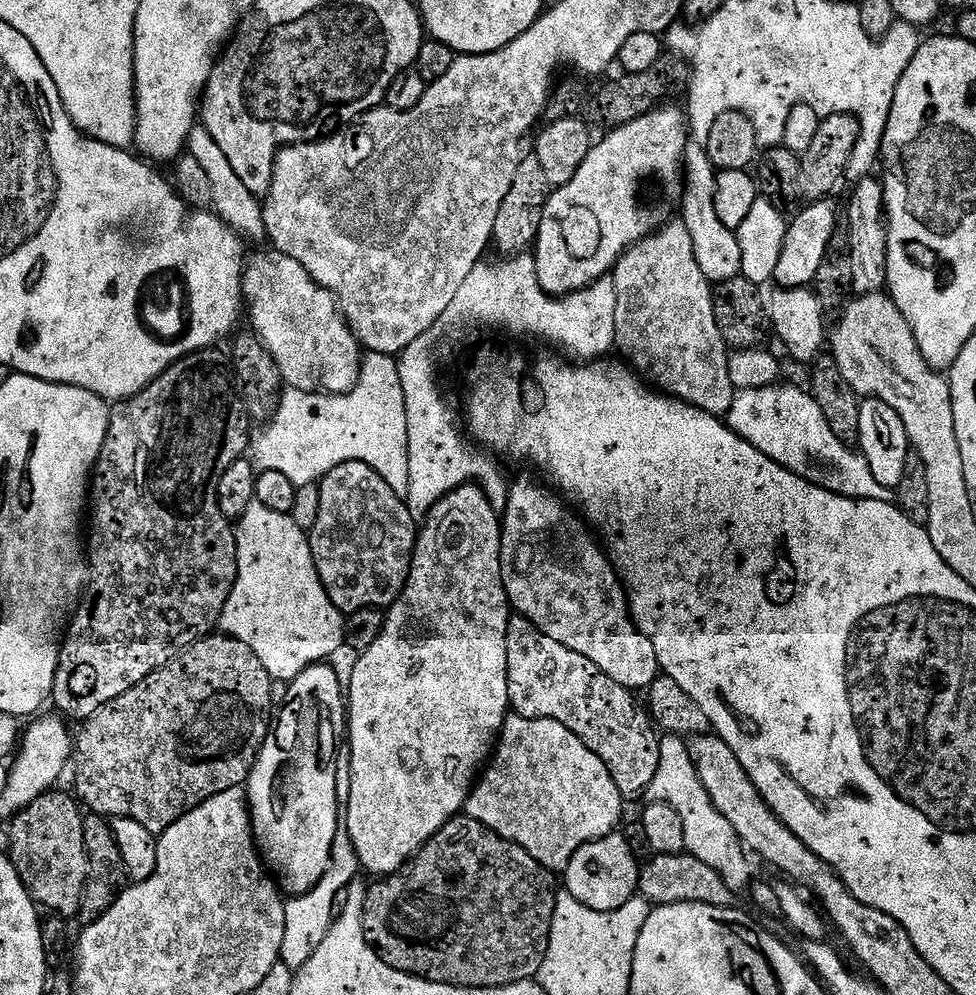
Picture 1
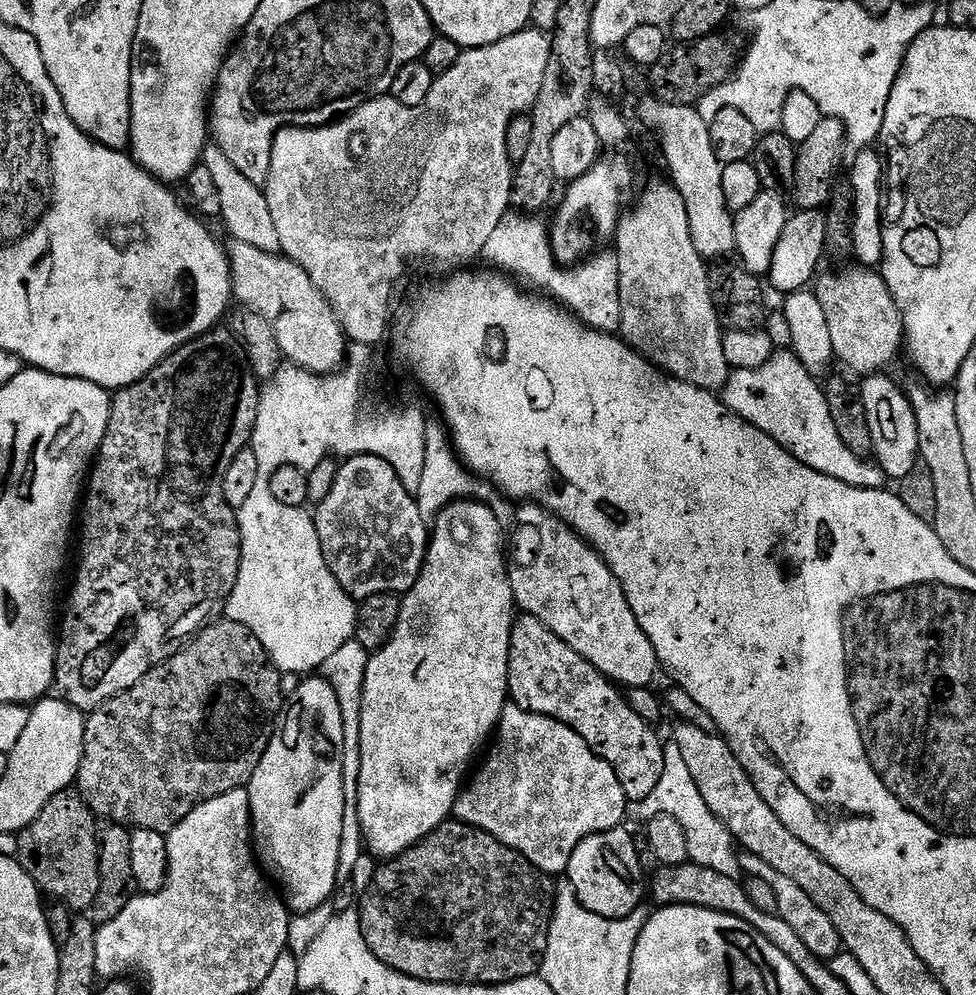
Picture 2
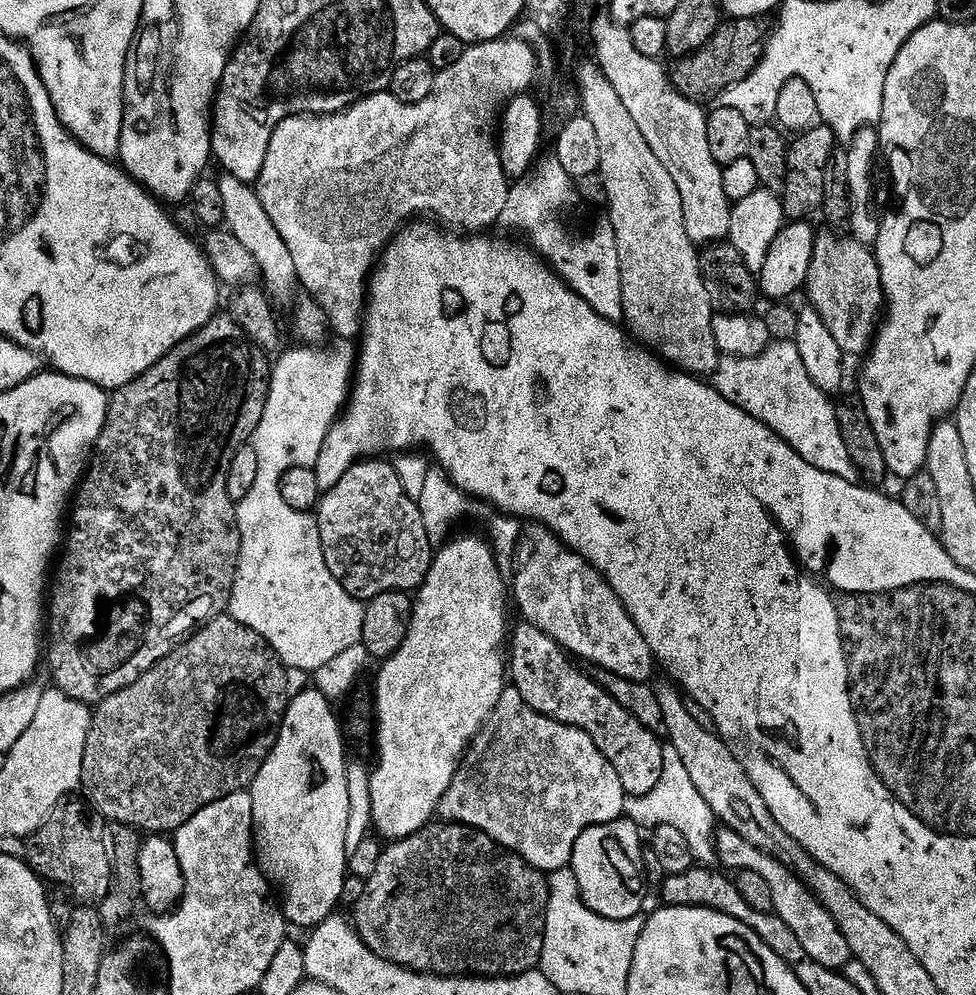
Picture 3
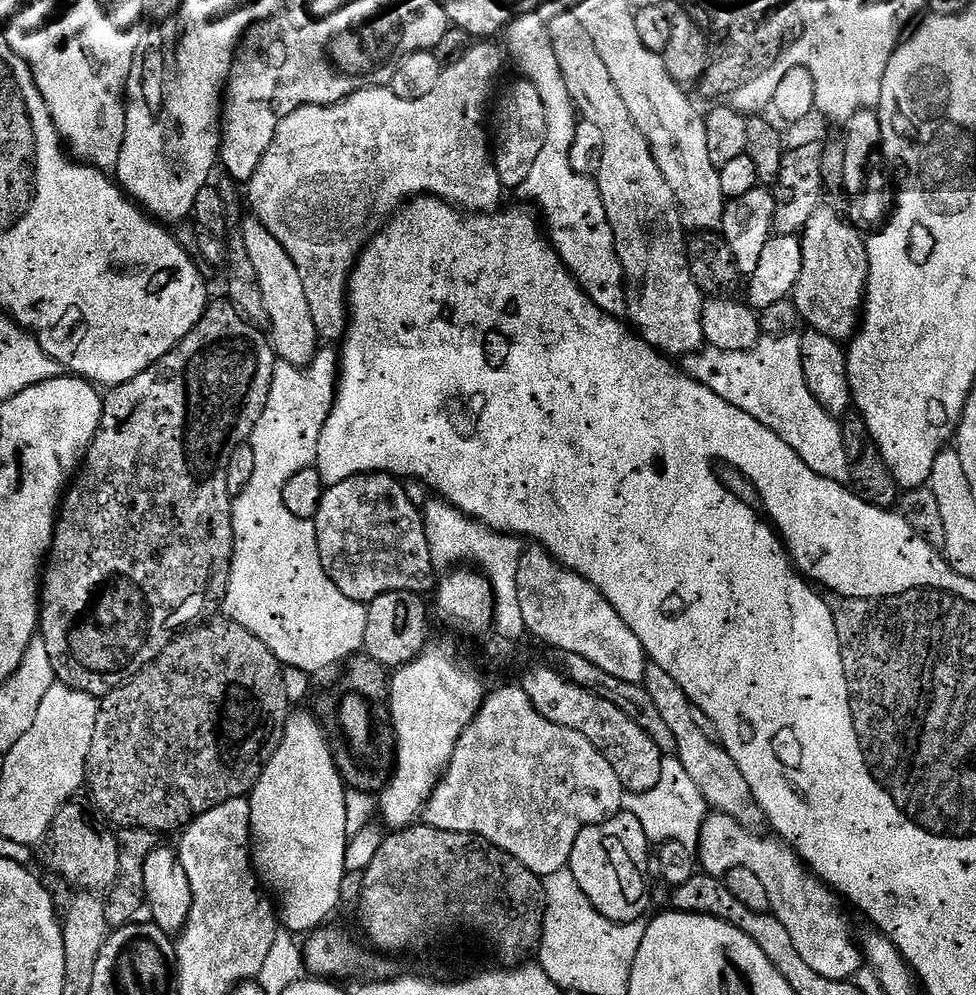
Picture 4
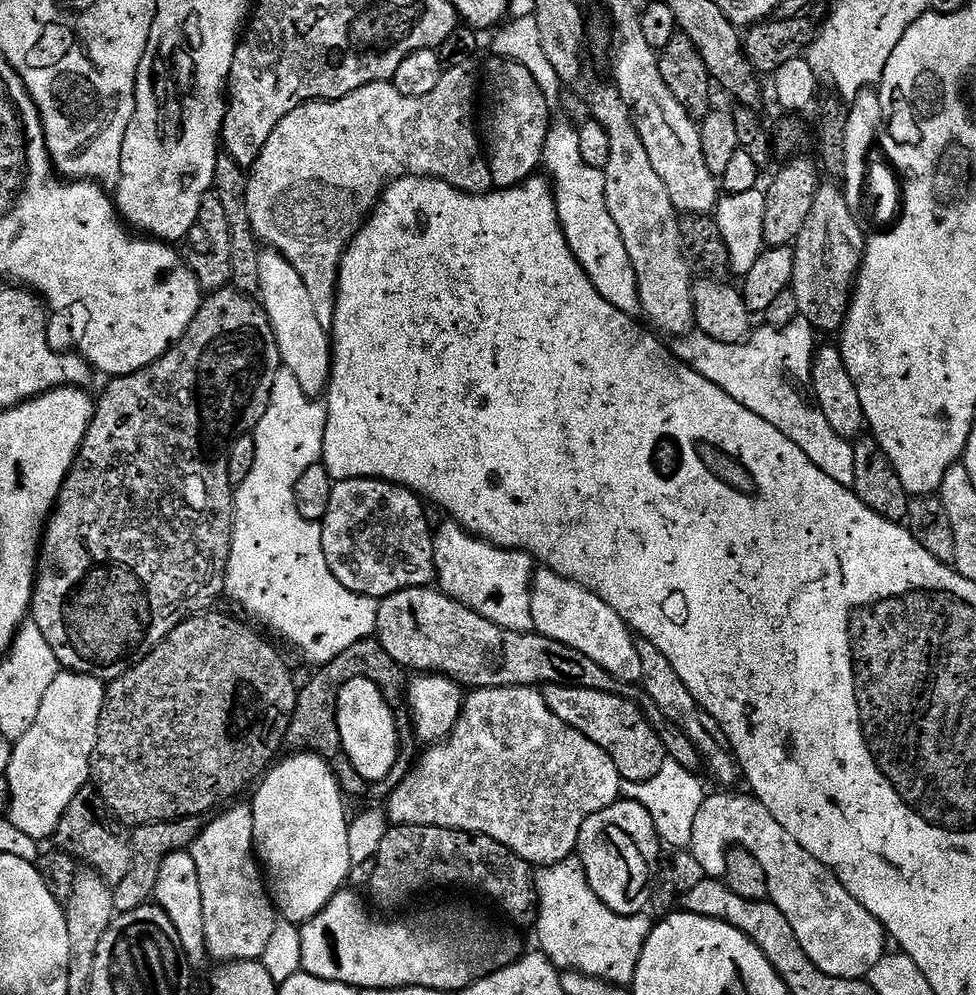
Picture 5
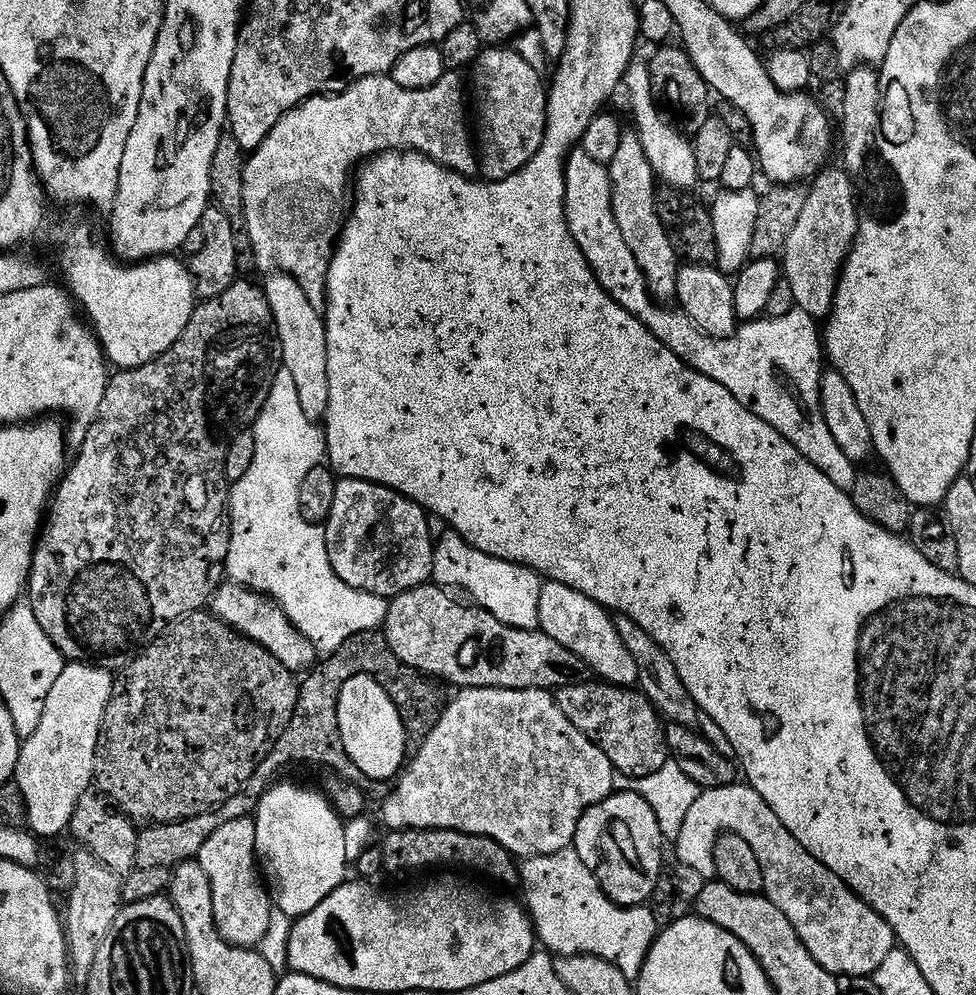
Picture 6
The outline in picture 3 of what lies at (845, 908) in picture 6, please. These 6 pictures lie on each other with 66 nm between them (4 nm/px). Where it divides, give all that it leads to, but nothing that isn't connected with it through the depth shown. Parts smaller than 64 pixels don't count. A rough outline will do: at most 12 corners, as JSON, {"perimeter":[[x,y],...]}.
{"perimeter":[[727,826],[725,869],[770,882],[774,909],[807,959],[833,970],[853,959],[834,918],[795,872]]}

